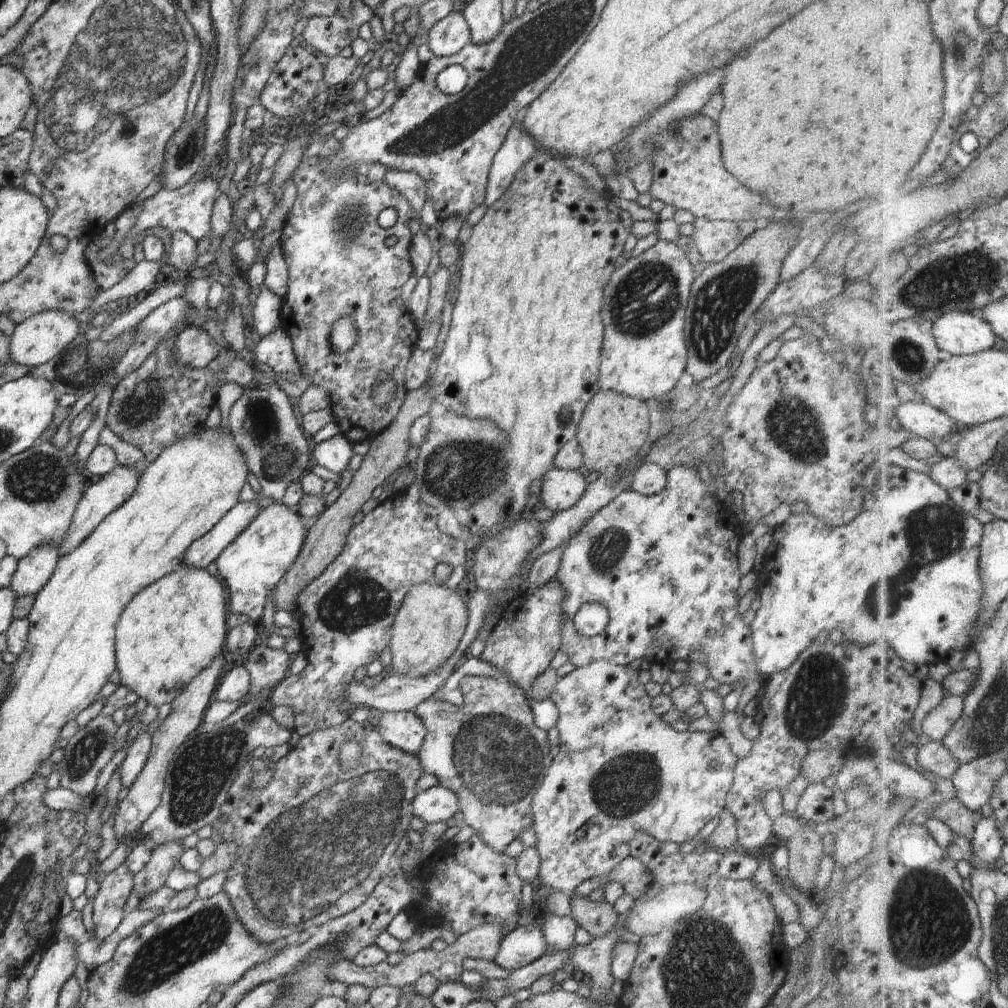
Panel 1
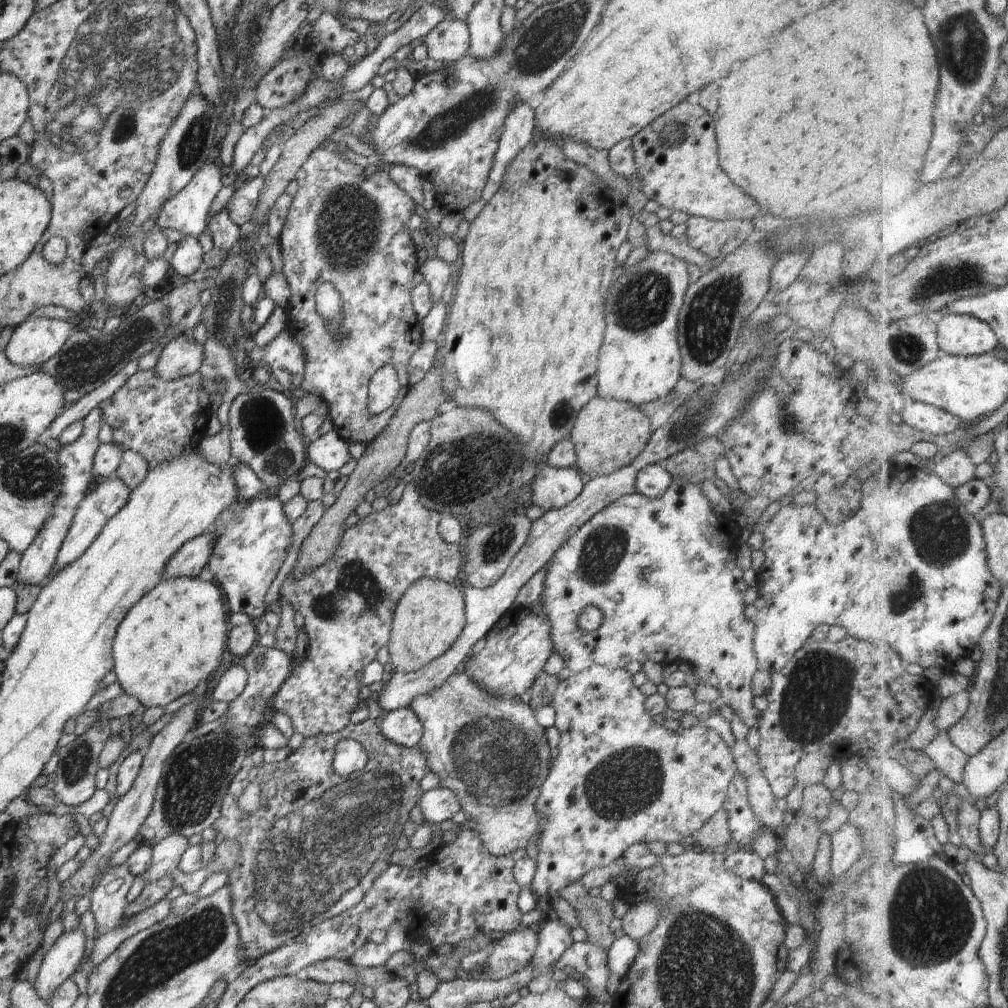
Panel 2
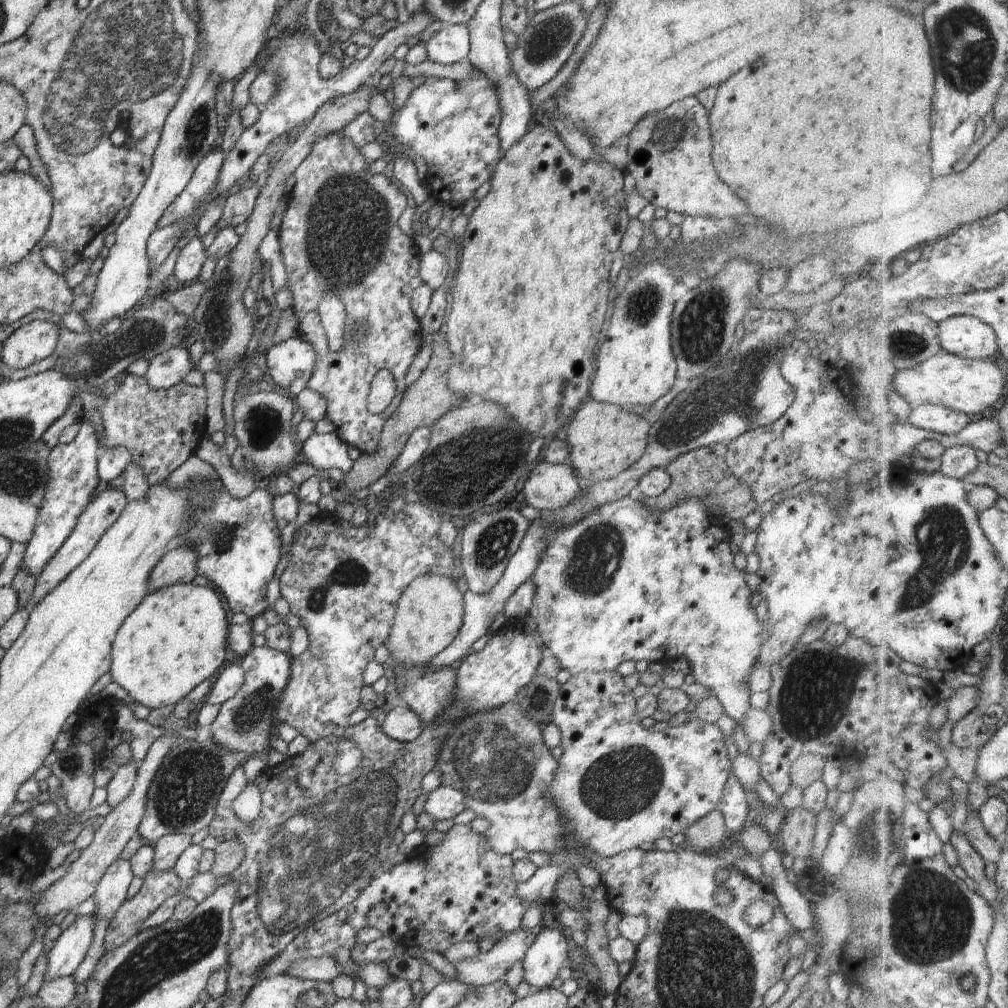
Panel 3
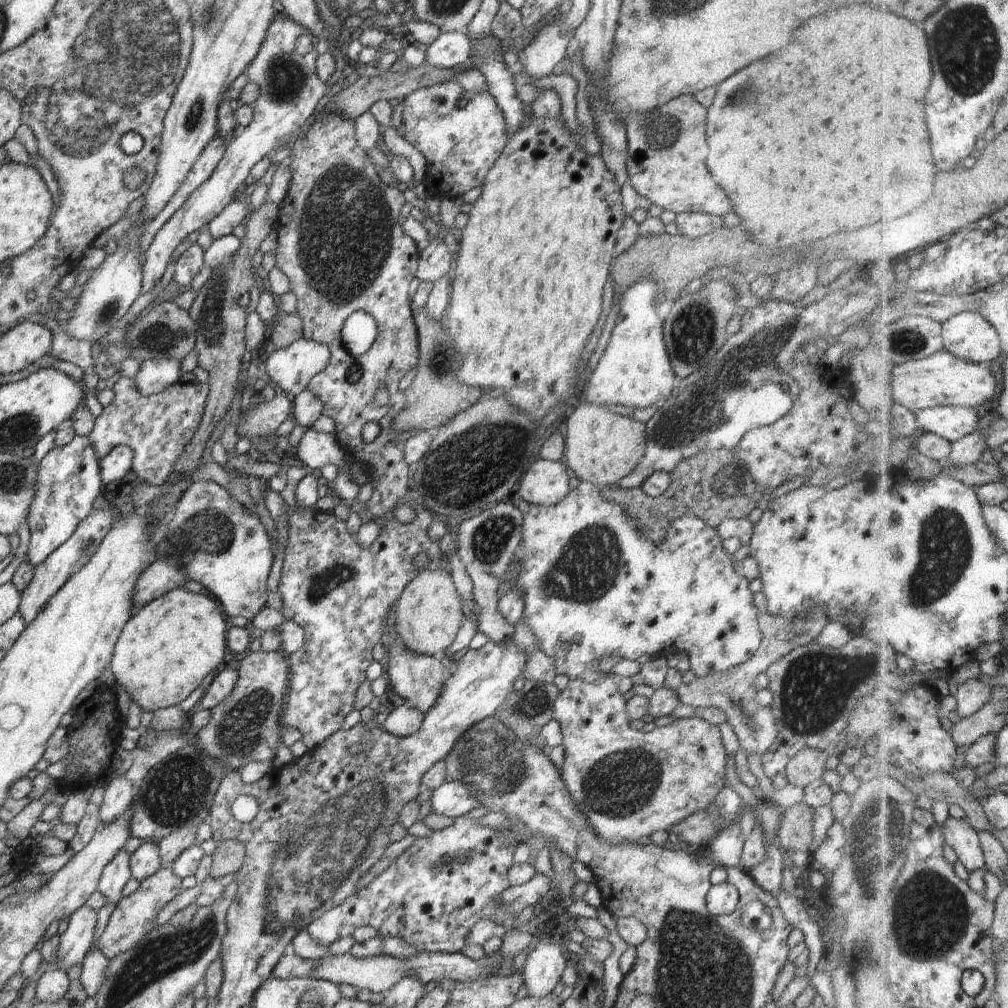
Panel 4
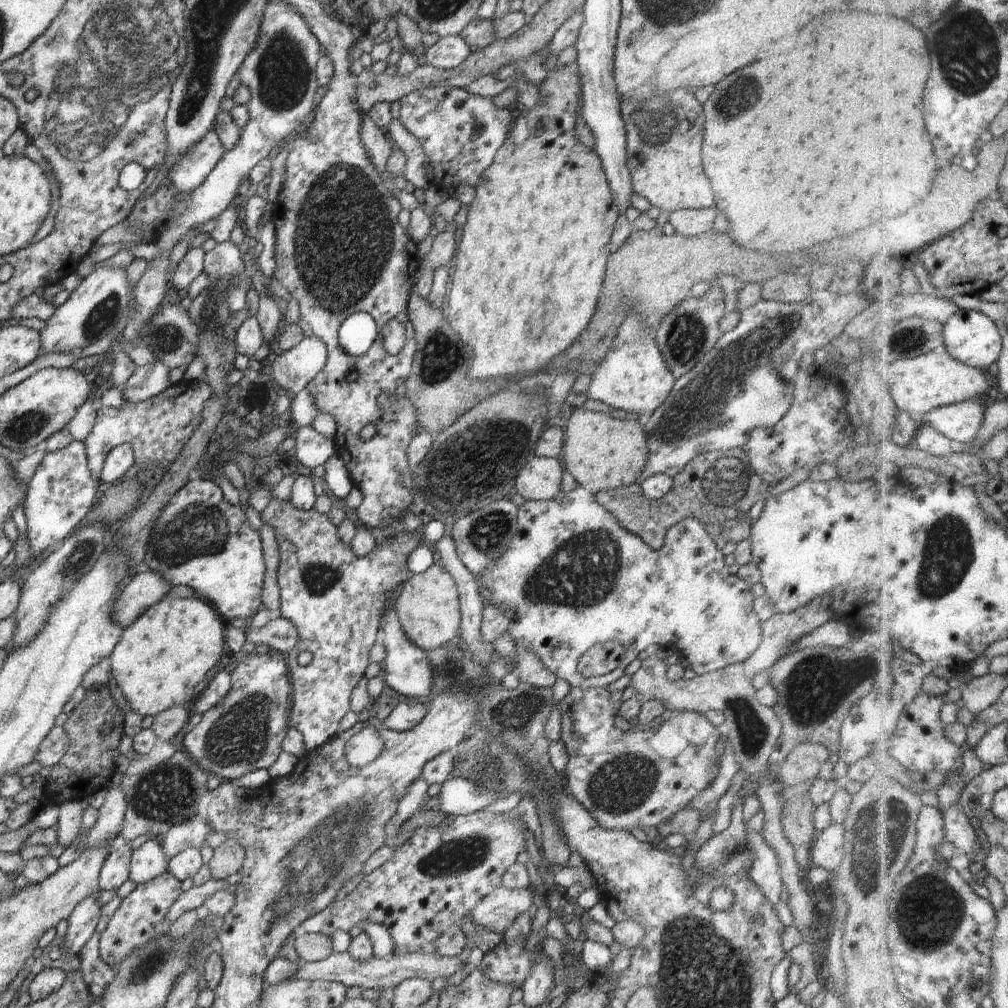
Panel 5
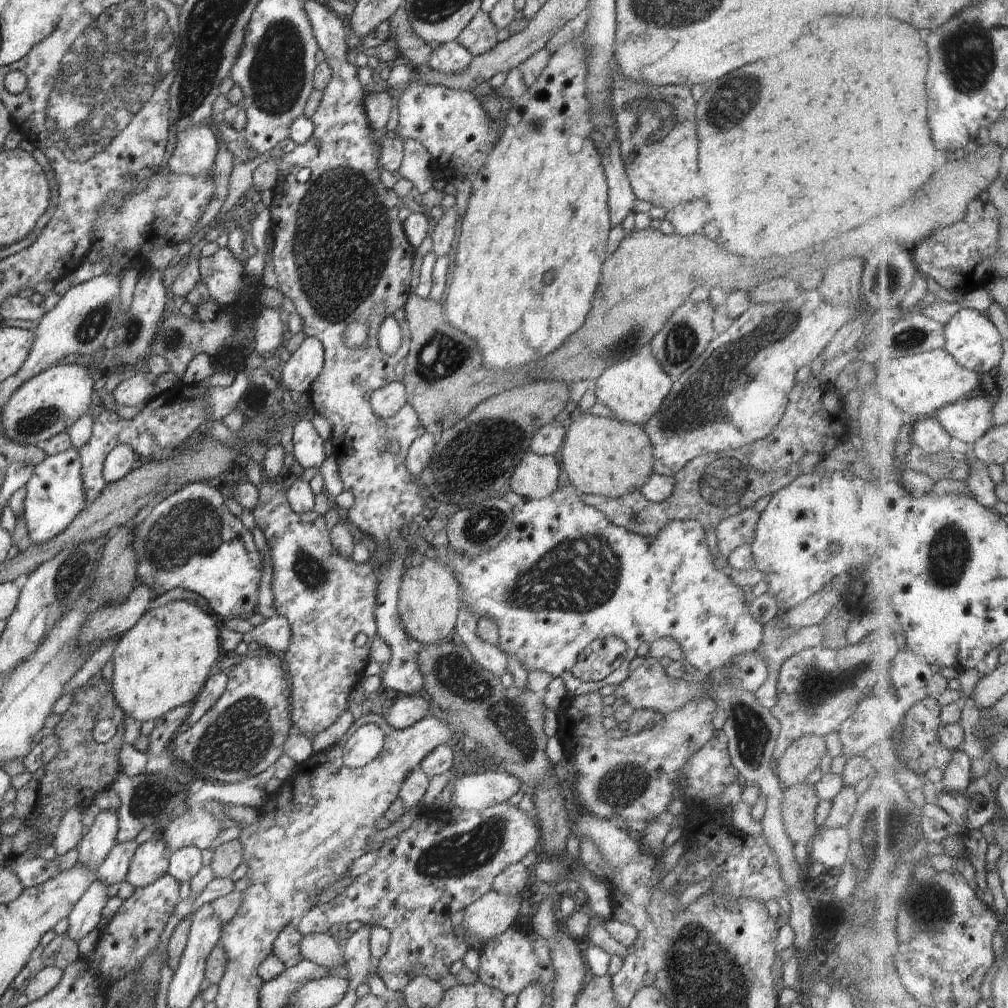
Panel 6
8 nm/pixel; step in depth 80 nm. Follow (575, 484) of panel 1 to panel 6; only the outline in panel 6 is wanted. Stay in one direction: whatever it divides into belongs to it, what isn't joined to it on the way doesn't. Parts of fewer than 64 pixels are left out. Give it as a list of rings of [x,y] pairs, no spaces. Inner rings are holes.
[[[534,451],[524,454],[509,480],[509,490],[523,499],[541,499],[554,494],[559,487],[559,458],[539,455]]]

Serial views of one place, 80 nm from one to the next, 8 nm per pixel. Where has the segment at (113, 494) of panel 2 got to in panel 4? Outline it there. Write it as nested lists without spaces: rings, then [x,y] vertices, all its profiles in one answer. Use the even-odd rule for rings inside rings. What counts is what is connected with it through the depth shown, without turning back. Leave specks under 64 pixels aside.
[[[108,496],[111,501],[110,510],[93,510],[70,535],[70,538],[61,544],[54,552],[51,552],[42,563],[35,566],[34,576],[31,583],[23,590],[21,594],[20,606],[18,612],[25,620],[25,625],[32,624],[32,621],[41,613],[41,610],[48,604],[48,601],[64,586],[64,583],[87,563],[96,554],[100,543],[108,534],[112,526],[112,512],[115,512],[116,505],[113,496]]]

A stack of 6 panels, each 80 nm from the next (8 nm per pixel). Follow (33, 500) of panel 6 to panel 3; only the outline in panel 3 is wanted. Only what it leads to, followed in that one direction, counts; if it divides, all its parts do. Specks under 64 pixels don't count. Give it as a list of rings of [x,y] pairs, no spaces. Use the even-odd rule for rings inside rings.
[[[87,415],[80,423],[79,434],[66,445],[57,445],[49,450],[48,456],[48,490],[45,490],[44,500],[40,506],[40,512],[36,516],[36,526],[32,532],[32,538],[26,545],[26,553],[22,560],[22,570],[32,574],[34,578],[40,576],[40,572],[47,566],[48,560],[60,550],[66,538],[72,534],[80,514],[88,506],[97,492],[96,486],[99,479],[97,472],[98,456],[102,447],[98,443],[98,435],[94,423]]]

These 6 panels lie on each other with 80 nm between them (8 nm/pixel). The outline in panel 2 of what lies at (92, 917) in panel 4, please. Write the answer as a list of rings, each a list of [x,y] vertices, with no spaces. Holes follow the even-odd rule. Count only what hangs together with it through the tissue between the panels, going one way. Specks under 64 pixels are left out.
[[[84,927],[64,931],[46,951],[38,972],[35,990],[46,1002],[61,984],[74,974],[85,959],[86,933]]]

